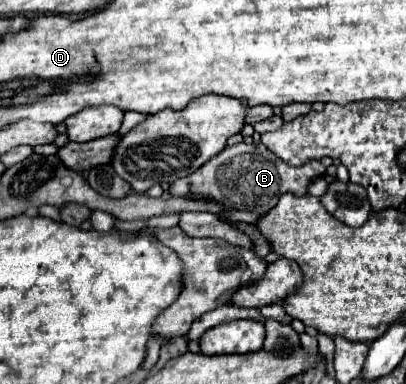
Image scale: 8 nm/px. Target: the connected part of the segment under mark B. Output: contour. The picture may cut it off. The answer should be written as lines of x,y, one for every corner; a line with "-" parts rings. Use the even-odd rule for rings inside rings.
261,142
257,144
237,144
227,146
219,152
211,162
203,164
193,174
171,182
171,196
187,196
187,194
203,194
233,210
251,210
257,214
269,212
283,194
291,192
295,196
305,196
309,182
325,172
325,166
319,160
309,160
301,166
289,166
273,152
269,152

